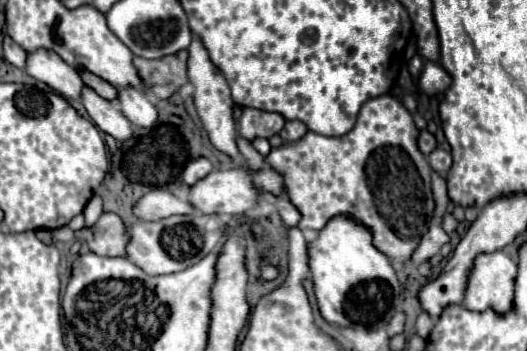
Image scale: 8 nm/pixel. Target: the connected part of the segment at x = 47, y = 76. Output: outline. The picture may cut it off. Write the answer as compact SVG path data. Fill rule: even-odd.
M33 52L29 54L29 64L25 68L35 80L51 86L57 94L67 100L81 100L83 80L75 68L69 68L55 52Z

